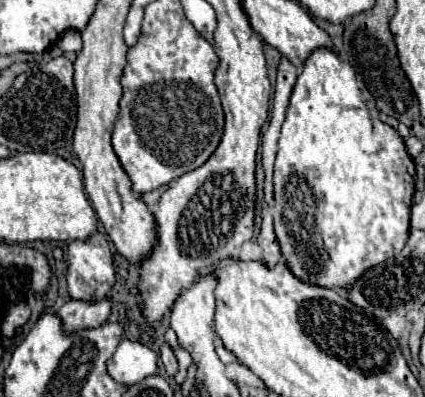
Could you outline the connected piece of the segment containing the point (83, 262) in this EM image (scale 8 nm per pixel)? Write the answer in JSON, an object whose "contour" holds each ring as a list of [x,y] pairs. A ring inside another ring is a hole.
{"contour":[[[93,233],[87,241],[71,241],[67,247],[67,261],[69,261],[67,283],[69,283],[71,299],[95,303],[95,301],[107,299],[111,295],[111,289],[113,289],[117,277],[115,277],[115,269],[113,269],[113,255],[111,255],[105,235]]]}

